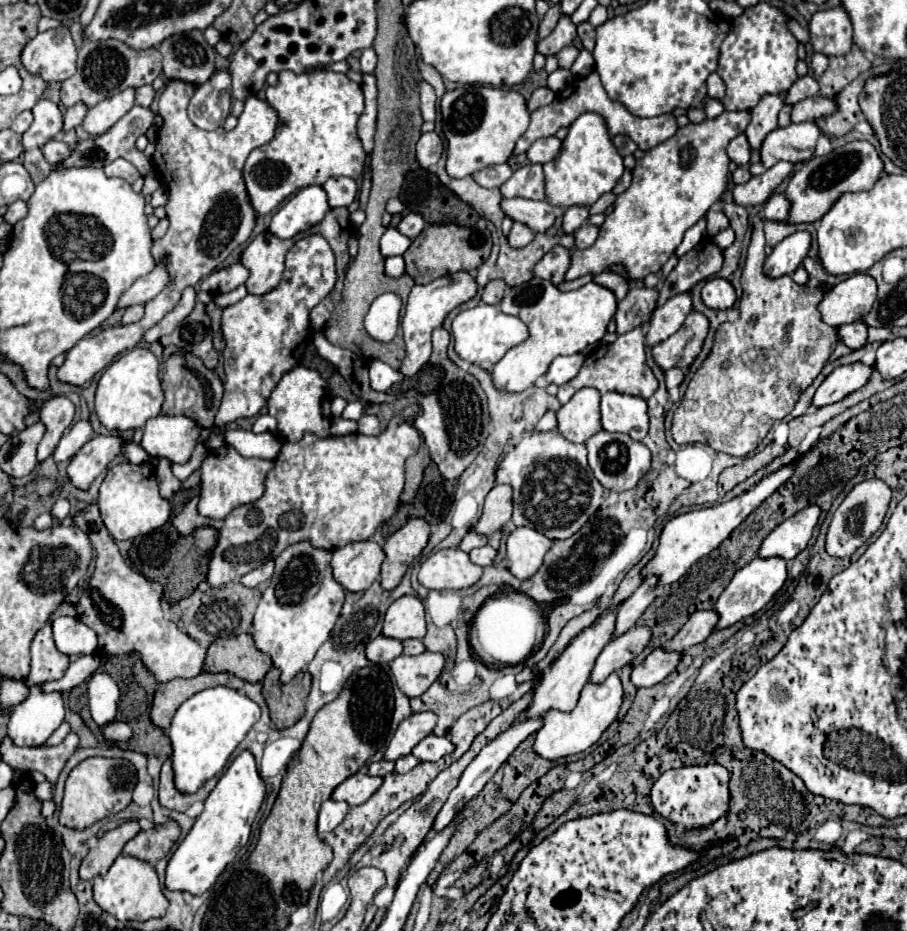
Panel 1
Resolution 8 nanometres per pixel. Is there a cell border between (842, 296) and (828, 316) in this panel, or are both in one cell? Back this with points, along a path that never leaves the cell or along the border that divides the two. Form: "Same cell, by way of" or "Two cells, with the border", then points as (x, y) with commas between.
Same cell, by way of (835, 306)

